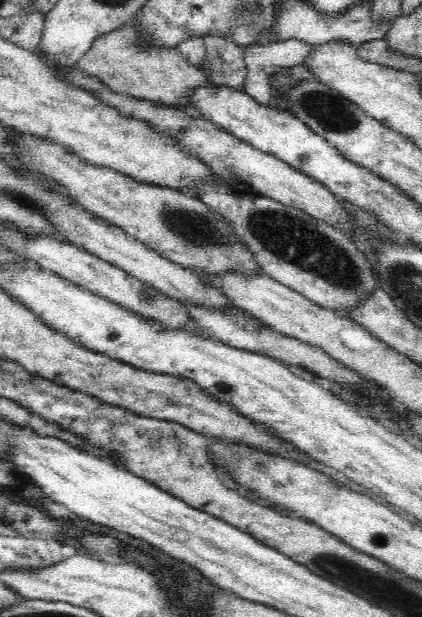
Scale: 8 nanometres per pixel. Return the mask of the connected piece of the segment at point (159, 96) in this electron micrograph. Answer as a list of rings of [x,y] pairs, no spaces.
[[[131,20],[124,27],[100,34],[76,65],[81,72],[99,78],[113,92],[143,98],[156,105],[184,109],[186,113],[191,113],[188,106],[190,90],[210,81],[198,67],[183,58],[177,46],[155,44],[155,40],[140,27],[140,22]]]

